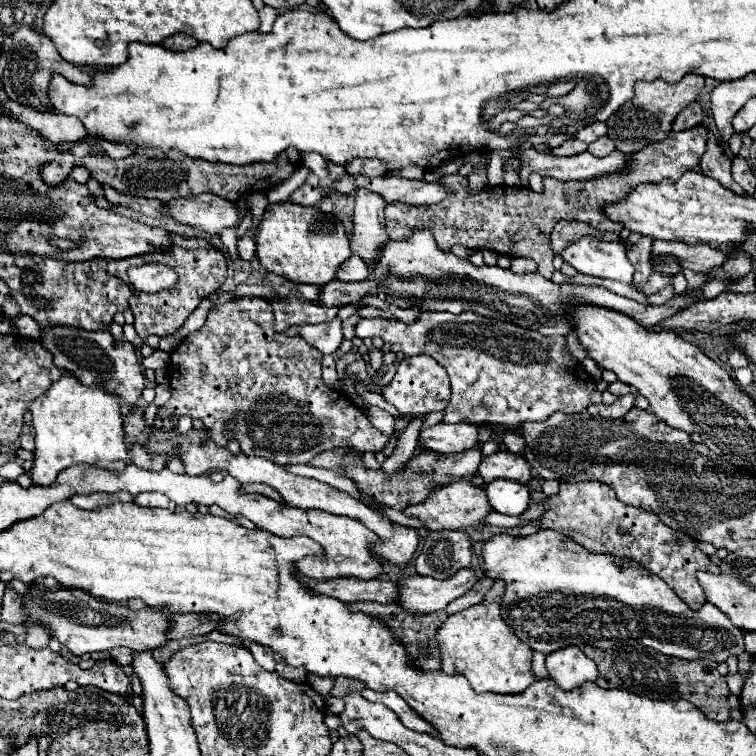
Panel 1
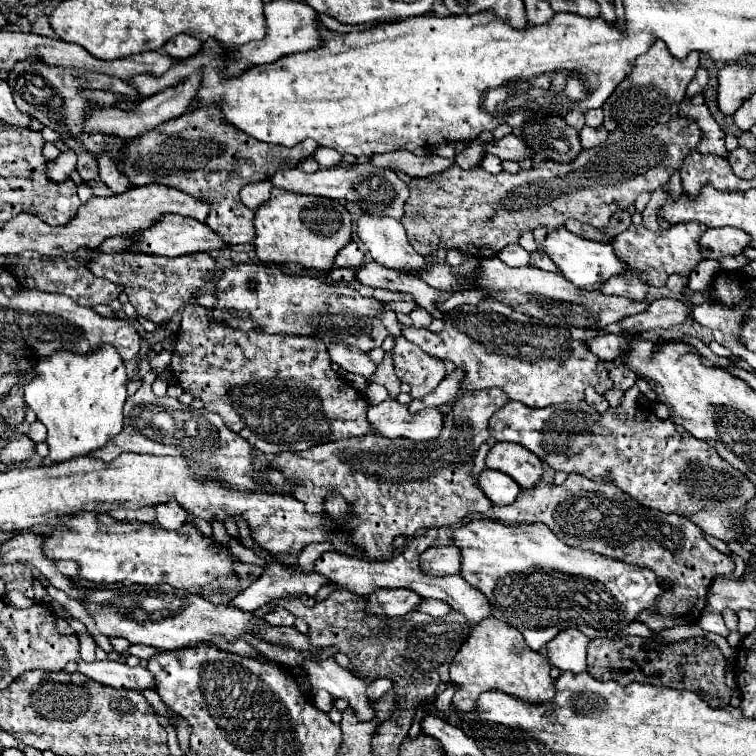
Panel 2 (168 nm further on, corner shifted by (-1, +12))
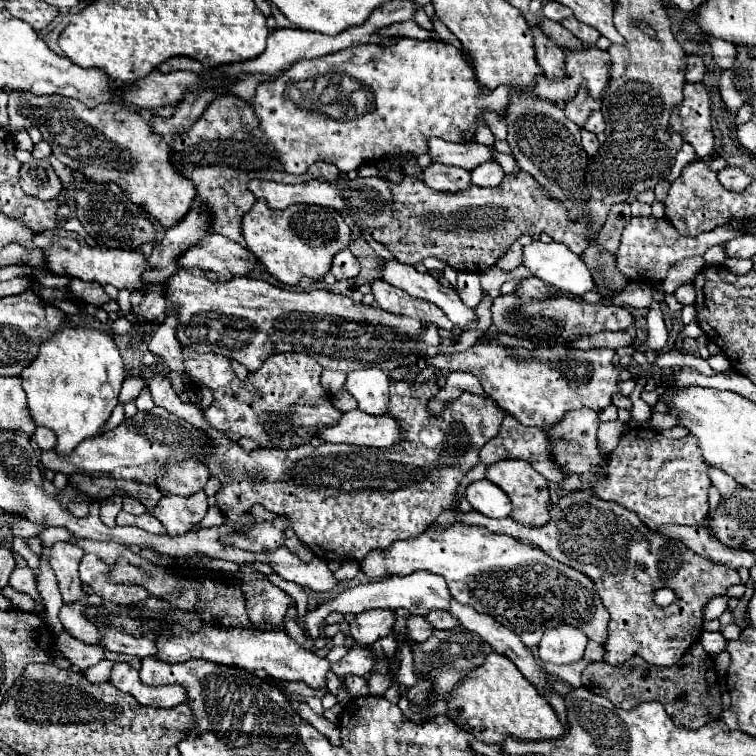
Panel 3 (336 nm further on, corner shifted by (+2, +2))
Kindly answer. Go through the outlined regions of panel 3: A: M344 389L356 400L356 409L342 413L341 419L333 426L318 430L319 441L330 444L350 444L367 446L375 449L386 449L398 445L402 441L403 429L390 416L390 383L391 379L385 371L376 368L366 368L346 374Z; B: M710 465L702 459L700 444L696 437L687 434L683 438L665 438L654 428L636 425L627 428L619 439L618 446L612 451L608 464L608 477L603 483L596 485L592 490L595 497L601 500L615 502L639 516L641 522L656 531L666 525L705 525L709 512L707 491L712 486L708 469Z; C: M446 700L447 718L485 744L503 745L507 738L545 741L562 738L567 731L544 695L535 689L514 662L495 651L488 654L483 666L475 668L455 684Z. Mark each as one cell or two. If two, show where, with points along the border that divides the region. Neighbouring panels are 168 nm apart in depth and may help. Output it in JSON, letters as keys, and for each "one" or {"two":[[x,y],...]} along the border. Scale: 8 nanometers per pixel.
{"A":{"two":[[356,409],[358,408],[376,415],[389,415]]},"B":"one","C":"one"}

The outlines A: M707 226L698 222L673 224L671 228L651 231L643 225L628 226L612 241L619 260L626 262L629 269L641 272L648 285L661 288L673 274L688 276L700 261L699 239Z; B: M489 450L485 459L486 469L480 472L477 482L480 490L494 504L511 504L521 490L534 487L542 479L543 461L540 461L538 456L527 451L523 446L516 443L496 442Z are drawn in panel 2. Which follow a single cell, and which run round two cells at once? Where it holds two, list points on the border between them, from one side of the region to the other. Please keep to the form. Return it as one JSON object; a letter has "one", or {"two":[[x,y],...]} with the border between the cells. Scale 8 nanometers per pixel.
{"A":"one","B":{"two":[[486,468],[490,467],[507,473],[522,489]]}}

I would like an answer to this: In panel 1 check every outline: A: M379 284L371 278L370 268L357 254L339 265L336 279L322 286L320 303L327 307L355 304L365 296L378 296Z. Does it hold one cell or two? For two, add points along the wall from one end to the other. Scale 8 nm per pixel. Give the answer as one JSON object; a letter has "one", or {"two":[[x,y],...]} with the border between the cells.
{"A":{"two":[[370,278],[368,277],[356,282],[345,282],[341,279],[336,279]]}}

